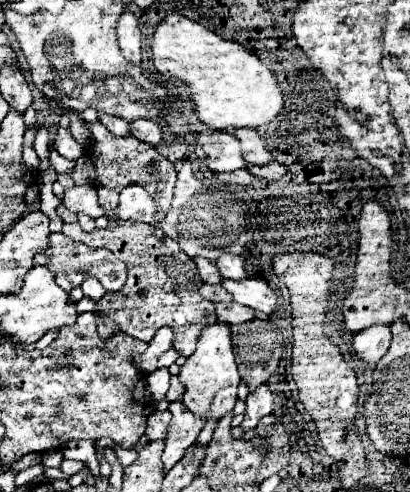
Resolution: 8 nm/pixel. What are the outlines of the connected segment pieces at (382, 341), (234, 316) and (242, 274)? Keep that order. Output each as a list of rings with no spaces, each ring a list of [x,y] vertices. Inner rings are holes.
[[[372,326],[354,336],[352,352],[356,354],[356,358],[366,362],[370,368],[374,368],[378,360],[388,352],[390,340],[392,340],[392,334],[388,326]]]
[[[230,302],[230,304],[216,304],[216,316],[220,322],[226,322],[232,326],[232,324],[242,324],[242,322],[254,320],[256,312],[242,304]]]
[[[222,254],[216,262],[218,272],[222,274],[222,278],[230,278],[230,280],[244,280],[248,274],[244,270],[244,262],[240,256],[236,254]]]

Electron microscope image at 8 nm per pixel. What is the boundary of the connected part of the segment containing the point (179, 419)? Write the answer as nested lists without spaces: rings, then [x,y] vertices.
[[[178,400],[170,404],[170,430],[166,430],[166,448],[162,452],[162,472],[166,474],[184,454],[186,450],[196,442],[196,436],[204,428],[204,420],[194,416],[186,406]]]

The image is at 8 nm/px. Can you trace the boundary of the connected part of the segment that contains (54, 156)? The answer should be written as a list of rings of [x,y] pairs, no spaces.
[[[50,148],[50,162],[54,164],[54,168],[56,168],[58,174],[60,174],[60,172],[72,172],[72,168],[74,168],[74,162],[62,158],[62,156],[60,156],[58,152],[54,152],[52,148]]]

